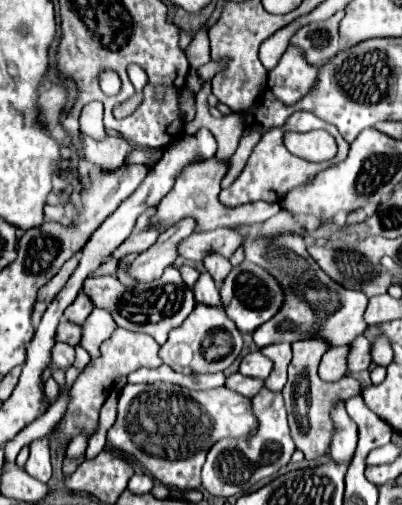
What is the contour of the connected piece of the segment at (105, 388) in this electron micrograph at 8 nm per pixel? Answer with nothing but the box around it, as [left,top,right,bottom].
[49,330,162,440]

